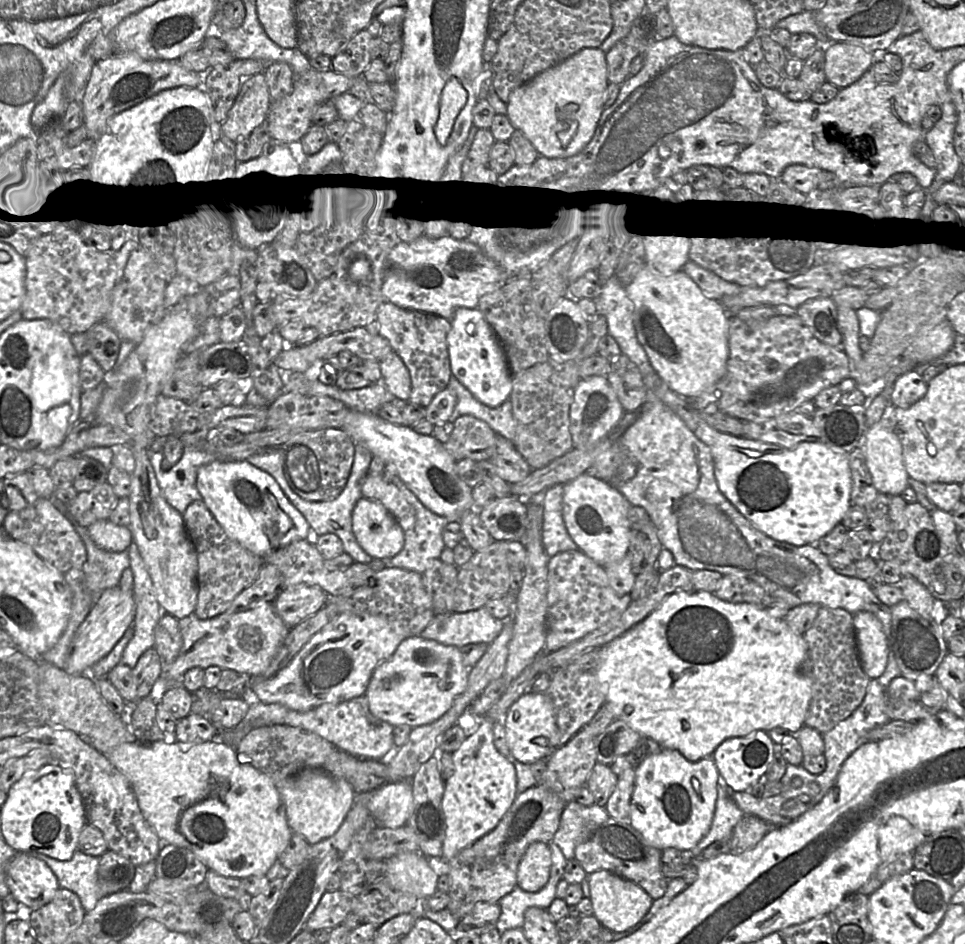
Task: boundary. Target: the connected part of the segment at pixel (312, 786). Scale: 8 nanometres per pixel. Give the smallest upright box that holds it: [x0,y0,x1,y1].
[276,769,356,845]

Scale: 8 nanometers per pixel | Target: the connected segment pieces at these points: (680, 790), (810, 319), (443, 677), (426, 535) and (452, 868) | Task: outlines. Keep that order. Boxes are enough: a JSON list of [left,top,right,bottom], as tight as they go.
[[630,748,719,850],[795,298,843,348],[365,636,469,728],[383,475,449,575],[439,786,565,920]]

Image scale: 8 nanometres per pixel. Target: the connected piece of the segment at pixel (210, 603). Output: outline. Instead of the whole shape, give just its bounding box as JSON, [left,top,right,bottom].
[182,500,263,619]

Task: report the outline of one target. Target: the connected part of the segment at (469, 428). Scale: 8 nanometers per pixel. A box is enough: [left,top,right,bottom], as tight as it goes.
[442,415,497,461]

